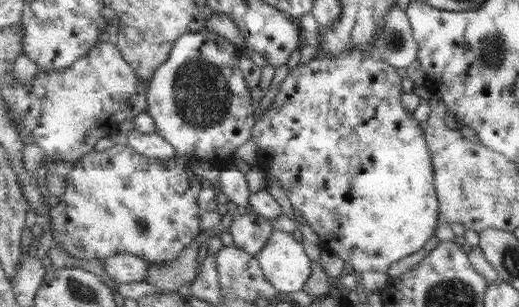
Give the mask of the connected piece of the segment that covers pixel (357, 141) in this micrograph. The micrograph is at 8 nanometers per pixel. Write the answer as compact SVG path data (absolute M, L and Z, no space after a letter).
M348 48L340 56L333 56L328 52L319 53L311 62L297 66L281 83L280 92L274 98L269 108L259 116L252 134L252 141L263 150L269 165L268 174L272 174L280 182L281 188L288 192L293 206L301 210L304 221L319 236L322 248L337 254L348 270L353 273L387 272L391 264L419 252L433 236L437 229L439 218L439 199L434 181L434 163L431 147L427 145L427 137L421 130L419 121L403 107L401 92L401 76L391 63L374 57L373 52L360 48Z

